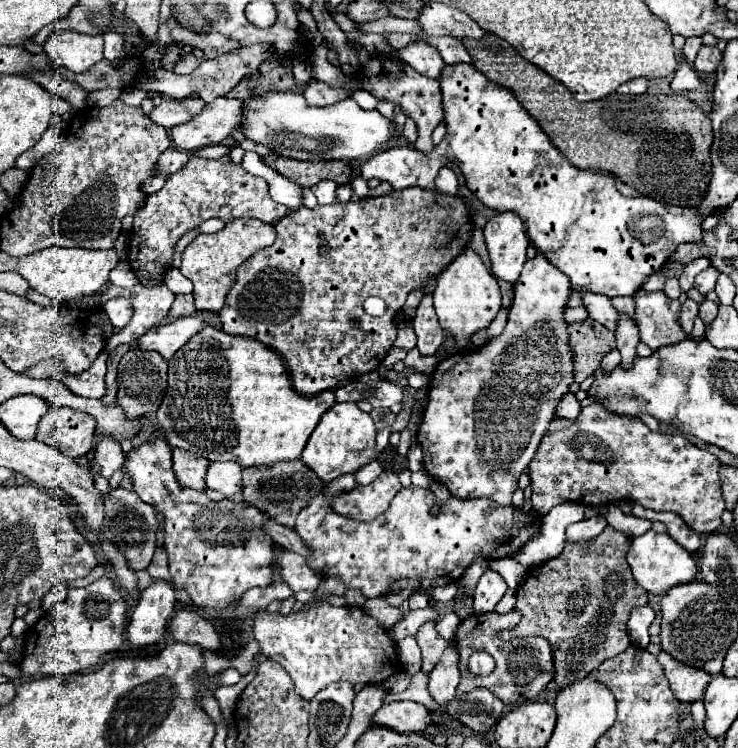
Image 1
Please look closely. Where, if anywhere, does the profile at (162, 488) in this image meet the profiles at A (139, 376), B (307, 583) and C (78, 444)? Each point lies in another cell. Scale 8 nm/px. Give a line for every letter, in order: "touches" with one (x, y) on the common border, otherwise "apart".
A: apart
B: touches (274, 562)
C: apart

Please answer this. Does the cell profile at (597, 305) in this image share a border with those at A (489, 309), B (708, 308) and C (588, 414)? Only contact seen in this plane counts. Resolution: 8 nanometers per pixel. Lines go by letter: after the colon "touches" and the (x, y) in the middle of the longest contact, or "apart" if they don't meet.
A: apart
B: apart
C: apart

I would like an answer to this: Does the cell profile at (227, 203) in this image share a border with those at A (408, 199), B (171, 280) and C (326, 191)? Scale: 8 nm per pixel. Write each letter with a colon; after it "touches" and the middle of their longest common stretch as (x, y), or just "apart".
A: touches (282, 217)
B: touches (164, 273)
C: apart

